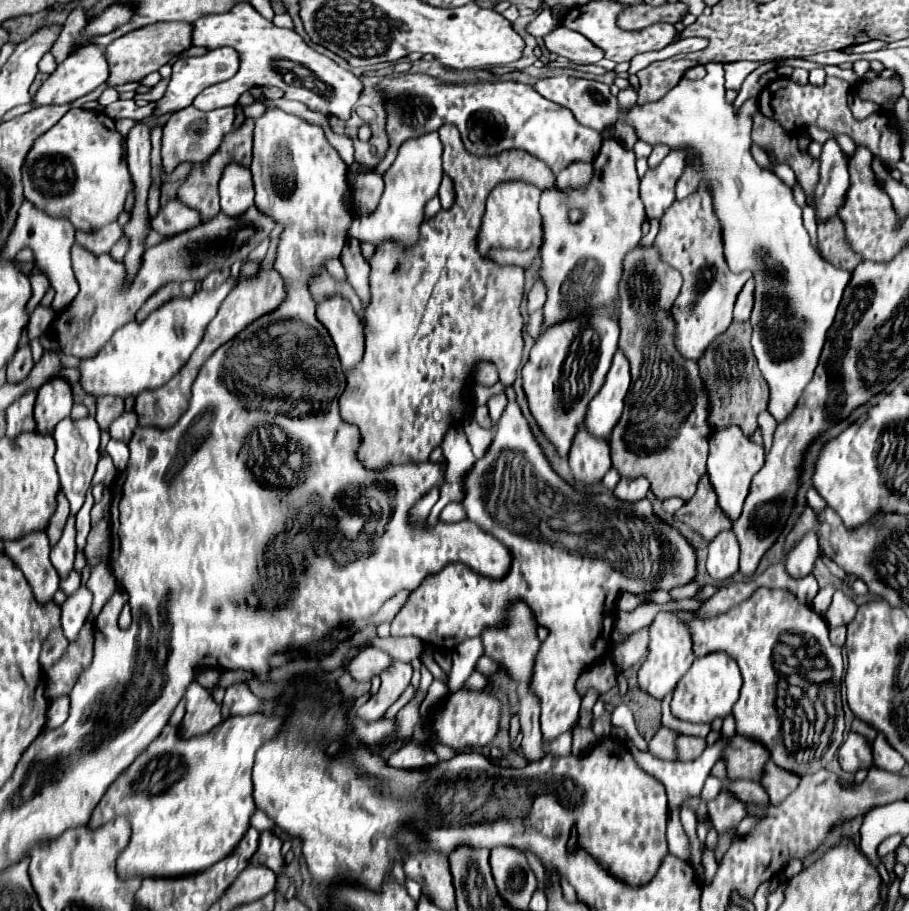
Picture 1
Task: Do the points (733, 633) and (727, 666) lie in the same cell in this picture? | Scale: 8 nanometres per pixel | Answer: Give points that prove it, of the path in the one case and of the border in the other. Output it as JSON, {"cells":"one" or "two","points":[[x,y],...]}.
{"cells":"two","points":[[696,657],[702,657],[714,652],[725,652],[739,664],[743,684],[738,701],[733,705],[732,713]]}

